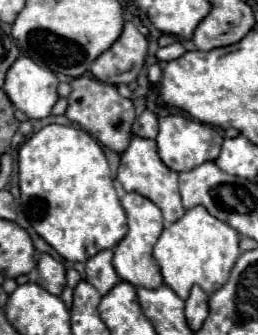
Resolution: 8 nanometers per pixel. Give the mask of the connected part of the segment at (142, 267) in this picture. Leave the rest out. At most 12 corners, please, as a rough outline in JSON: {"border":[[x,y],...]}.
{"border":[[127,192],[127,236],[113,266],[129,284],[159,288],[151,254],[165,222],[145,196]]}

